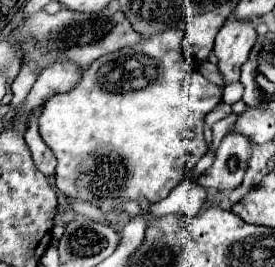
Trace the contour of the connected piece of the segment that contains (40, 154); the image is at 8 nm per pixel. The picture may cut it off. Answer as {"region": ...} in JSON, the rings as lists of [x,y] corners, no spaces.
{"region":[[[39,112],[33,114],[33,118],[29,118],[29,128],[27,128],[27,134],[25,134],[25,142],[27,142],[27,146],[33,154],[33,162],[35,162],[37,170],[43,172],[45,176],[53,176],[55,174],[55,156],[39,134],[37,118],[39,118]]]}

